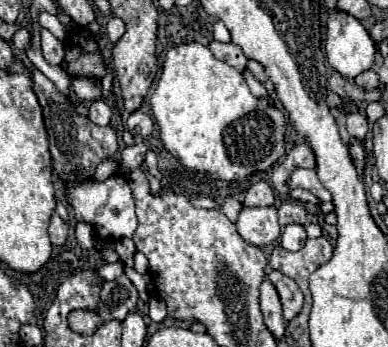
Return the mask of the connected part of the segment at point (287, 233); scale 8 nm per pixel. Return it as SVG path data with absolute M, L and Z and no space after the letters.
M287 225L281 233L281 245L287 251L299 251L307 241L307 233L303 229L303 225Z

